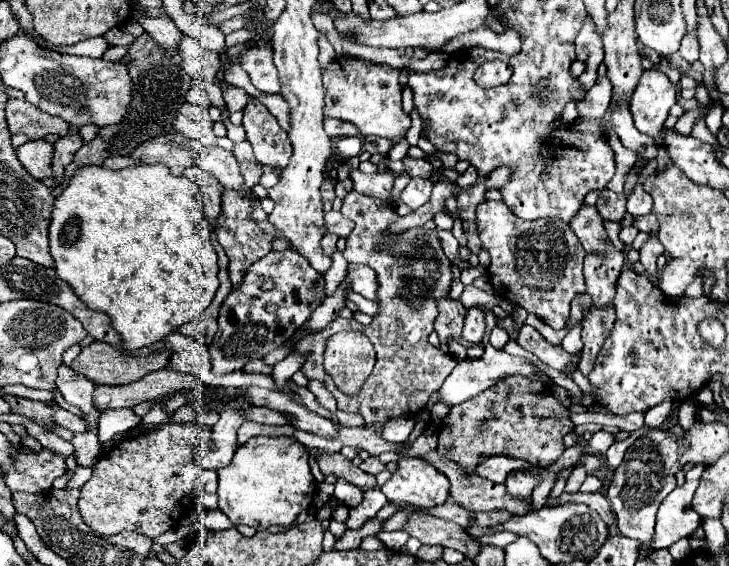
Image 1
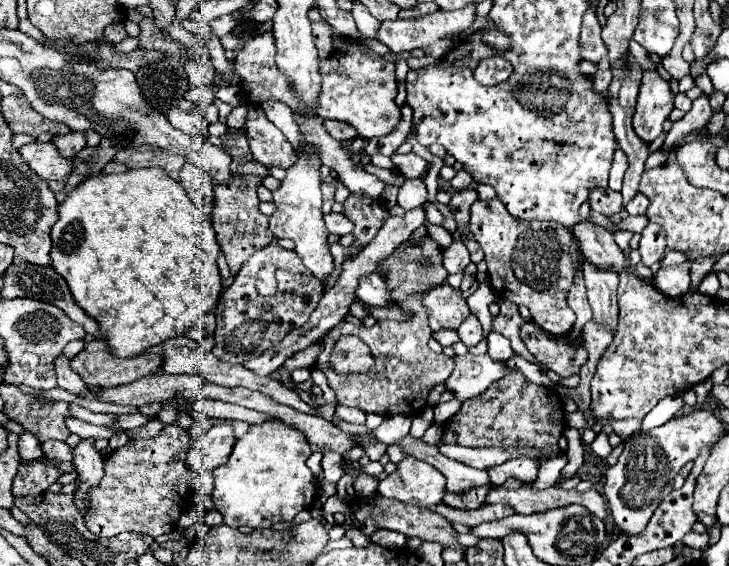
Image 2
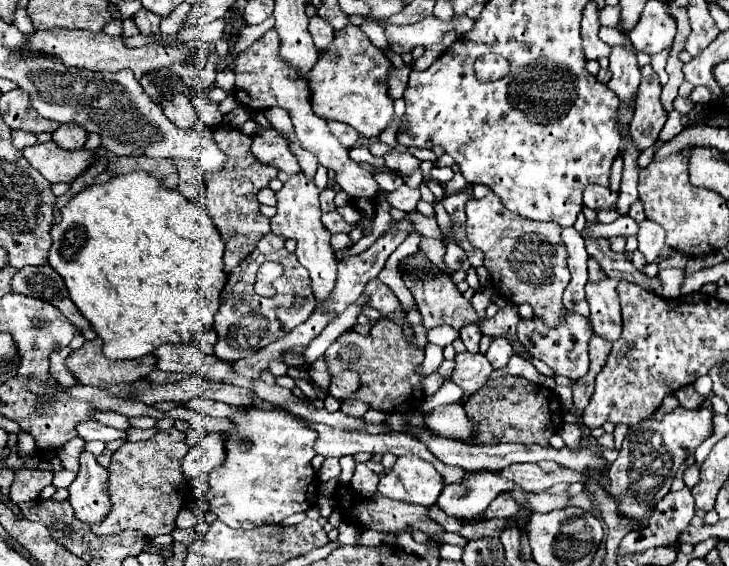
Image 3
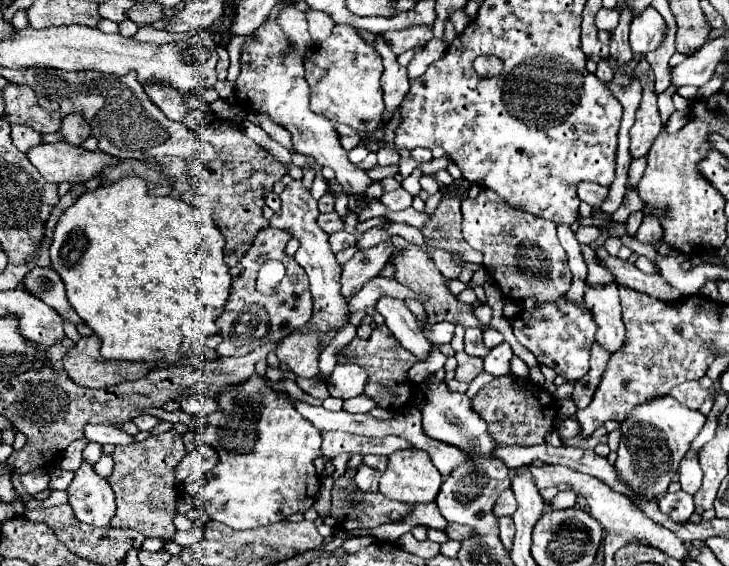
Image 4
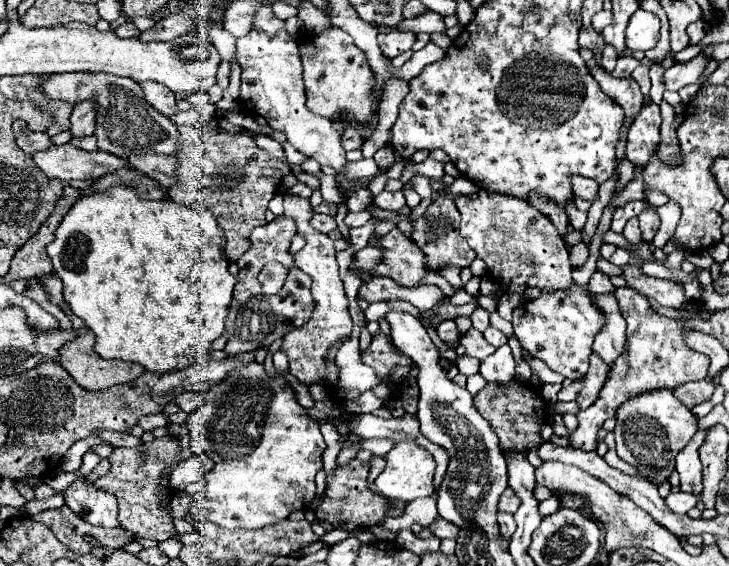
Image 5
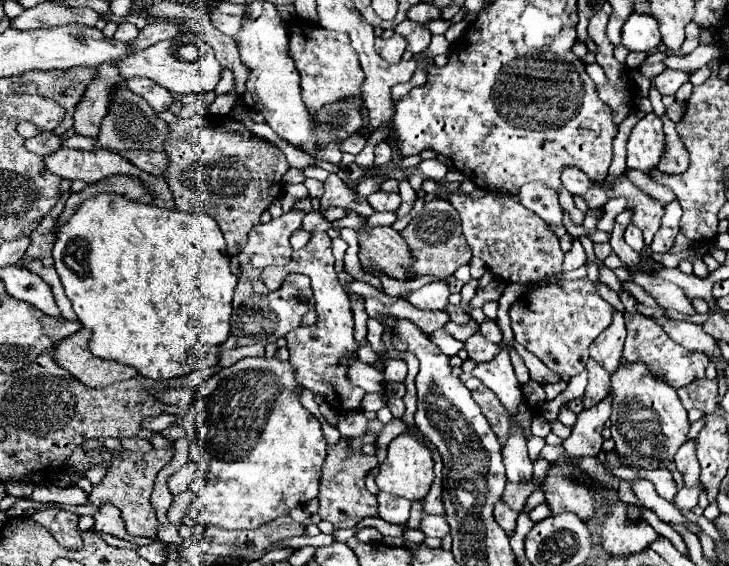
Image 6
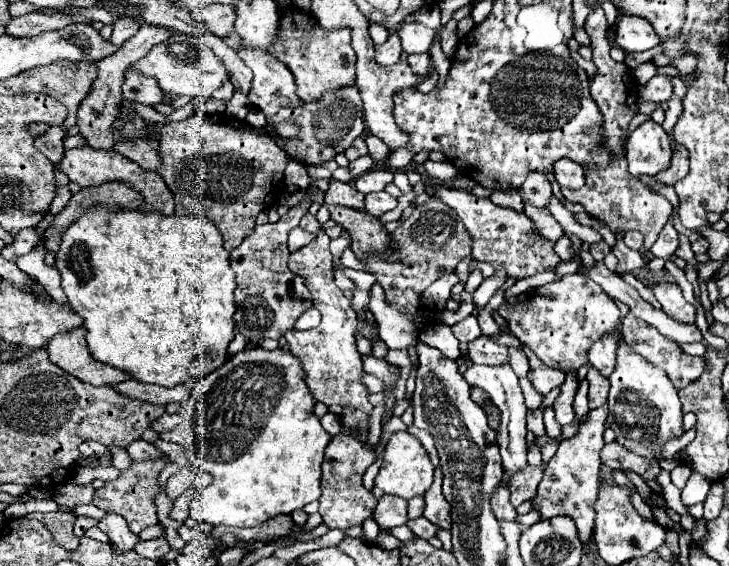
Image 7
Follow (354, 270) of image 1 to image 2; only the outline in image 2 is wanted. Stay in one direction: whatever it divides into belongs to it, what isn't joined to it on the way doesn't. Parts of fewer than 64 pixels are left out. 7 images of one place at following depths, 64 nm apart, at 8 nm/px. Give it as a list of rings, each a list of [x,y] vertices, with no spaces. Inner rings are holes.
[[[378,272],[366,274],[360,278],[358,290],[356,290],[358,300],[370,304],[370,306],[388,306],[388,292],[384,292],[384,280]]]

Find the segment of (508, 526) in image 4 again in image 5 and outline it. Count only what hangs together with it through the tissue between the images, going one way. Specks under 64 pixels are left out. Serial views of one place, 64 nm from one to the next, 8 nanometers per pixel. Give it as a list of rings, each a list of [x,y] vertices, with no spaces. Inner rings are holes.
[[[498,512],[498,524],[500,524],[500,534],[510,540],[512,538],[512,532],[516,530],[516,522],[512,518],[512,514],[506,514],[506,512]]]

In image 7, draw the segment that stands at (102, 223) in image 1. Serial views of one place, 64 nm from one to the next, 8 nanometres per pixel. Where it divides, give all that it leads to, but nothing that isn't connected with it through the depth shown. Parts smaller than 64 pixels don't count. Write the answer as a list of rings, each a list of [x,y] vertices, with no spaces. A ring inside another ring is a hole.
[[[94,204],[92,208],[84,210],[82,216],[72,222],[66,232],[62,234],[62,244],[56,254],[56,268],[62,276],[62,288],[70,300],[70,306],[80,318],[84,320],[84,328],[88,330],[86,342],[90,348],[90,354],[110,366],[122,368],[132,374],[132,378],[144,382],[144,384],[160,384],[160,386],[176,386],[190,380],[196,380],[204,374],[210,374],[228,356],[228,344],[234,338],[234,288],[236,288],[236,274],[230,268],[230,254],[224,250],[222,234],[214,226],[212,220],[206,216],[164,216],[162,212],[140,212],[140,210],[128,210],[128,208],[114,208],[106,204]]]

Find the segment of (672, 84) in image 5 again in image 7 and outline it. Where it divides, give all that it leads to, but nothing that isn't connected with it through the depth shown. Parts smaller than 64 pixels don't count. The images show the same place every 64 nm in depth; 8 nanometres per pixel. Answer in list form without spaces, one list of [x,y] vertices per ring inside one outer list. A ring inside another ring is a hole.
[[[658,74],[658,76],[654,76],[654,78],[642,88],[640,98],[642,98],[642,100],[648,100],[648,102],[656,102],[656,104],[660,104],[660,102],[666,102],[672,94],[674,94],[672,76]]]

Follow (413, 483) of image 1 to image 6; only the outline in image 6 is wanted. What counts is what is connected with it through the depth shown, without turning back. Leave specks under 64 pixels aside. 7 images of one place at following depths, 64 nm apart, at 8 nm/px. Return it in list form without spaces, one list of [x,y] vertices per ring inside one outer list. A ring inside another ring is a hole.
[[[400,434],[388,444],[388,456],[386,462],[380,466],[376,484],[382,492],[402,496],[406,500],[424,500],[426,494],[430,492],[432,478],[434,478],[434,460],[430,450],[410,434]]]

